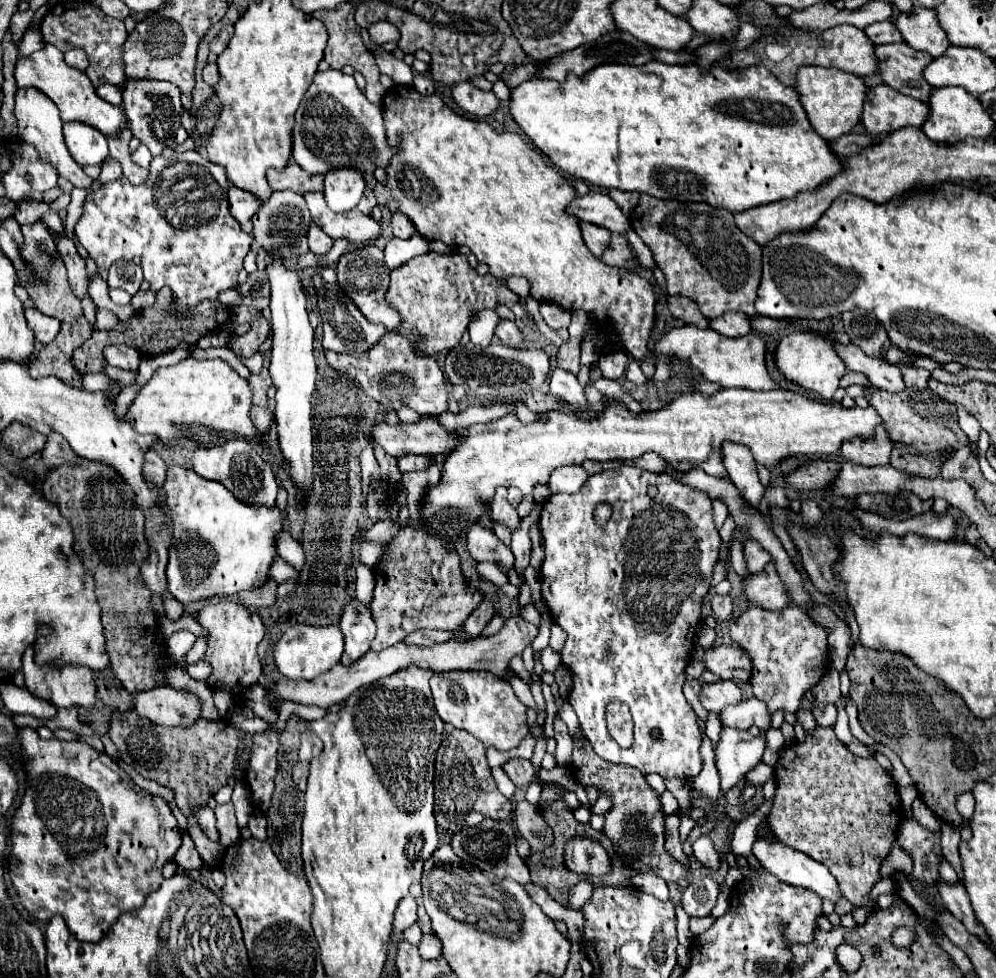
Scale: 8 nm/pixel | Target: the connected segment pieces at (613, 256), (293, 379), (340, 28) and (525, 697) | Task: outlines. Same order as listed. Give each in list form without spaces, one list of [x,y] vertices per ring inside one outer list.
[[[612,235],[610,249],[606,249],[606,253],[602,255],[602,261],[606,265],[624,267],[624,269],[630,269],[630,271],[634,271],[636,265],[638,265],[634,251],[632,251],[632,247],[630,247],[630,243],[624,235]]]
[[[278,251],[268,253],[270,261],[266,273],[272,285],[270,311],[272,311],[272,357],[270,357],[270,375],[278,389],[276,393],[276,425],[278,425],[278,443],[282,457],[290,461],[290,479],[294,485],[312,485],[312,393],[316,389],[316,363],[312,355],[314,329],[308,321],[306,297],[302,291],[300,277],[286,269],[284,257]]]
[[[342,3],[336,9],[322,9],[322,11],[314,11],[312,17],[320,19],[326,25],[328,31],[328,45],[324,49],[324,61],[332,67],[332,69],[342,69],[344,65],[352,65],[356,71],[360,71],[366,77],[366,97],[372,103],[382,103],[386,89],[380,85],[380,71],[378,65],[374,61],[372,51],[362,43],[360,37],[360,27],[354,23],[354,5],[352,3]]]
[[[514,677],[514,681],[510,681],[510,685],[512,685],[516,697],[518,697],[524,705],[528,705],[530,709],[536,709],[537,705],[534,703],[534,697],[532,697],[532,693],[530,693],[528,683],[524,683],[522,679],[516,679],[516,677]]]

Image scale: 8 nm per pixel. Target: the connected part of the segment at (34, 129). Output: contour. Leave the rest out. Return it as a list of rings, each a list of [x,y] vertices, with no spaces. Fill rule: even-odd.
[[[34,87],[18,89],[14,101],[16,101],[14,115],[16,115],[20,139],[36,145],[40,157],[44,161],[50,161],[58,169],[60,177],[66,177],[74,187],[86,187],[88,189],[92,185],[92,179],[82,171],[80,165],[74,165],[74,159],[70,157],[70,153],[66,149],[66,143],[64,143],[64,137],[62,137],[62,121],[60,121],[56,105],[42,91],[38,91]]]

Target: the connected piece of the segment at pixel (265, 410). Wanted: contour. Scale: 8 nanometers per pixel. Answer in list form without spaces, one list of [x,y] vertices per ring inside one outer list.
[[[252,407],[250,413],[254,425],[258,425],[258,429],[268,431],[274,425],[274,411],[270,407]]]

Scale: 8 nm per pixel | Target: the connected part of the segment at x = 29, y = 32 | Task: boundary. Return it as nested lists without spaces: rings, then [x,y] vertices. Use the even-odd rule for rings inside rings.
[[[40,25],[28,27],[28,29],[24,31],[24,37],[22,37],[20,45],[18,45],[18,55],[20,55],[20,57],[30,55],[30,53],[34,53],[34,51],[44,49],[44,45],[46,45],[46,41],[44,41],[44,37],[42,37]]]

